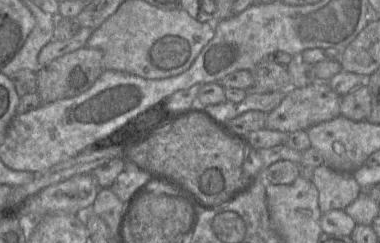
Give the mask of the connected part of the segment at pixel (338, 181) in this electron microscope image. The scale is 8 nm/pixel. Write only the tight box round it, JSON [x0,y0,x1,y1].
[312,164,362,213]

